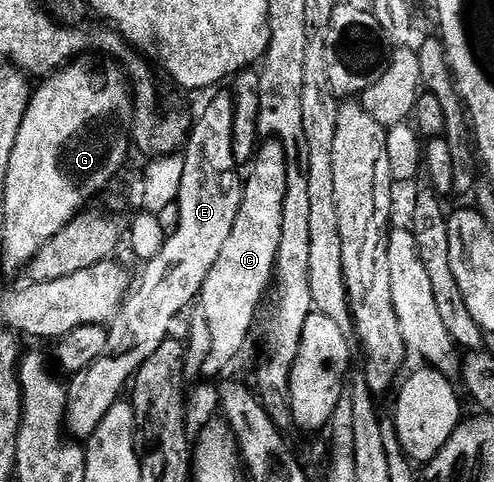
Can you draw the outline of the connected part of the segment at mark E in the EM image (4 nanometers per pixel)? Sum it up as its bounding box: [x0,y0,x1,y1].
[67,93,243,440]

